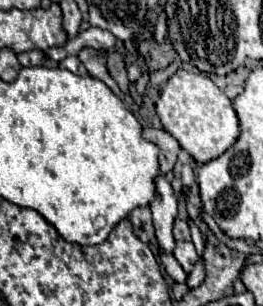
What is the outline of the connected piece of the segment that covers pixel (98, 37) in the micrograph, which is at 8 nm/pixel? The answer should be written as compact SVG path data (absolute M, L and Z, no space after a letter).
M91 27L81 31L77 37L69 40L63 47L52 47L46 51L47 58L60 62L70 55L77 55L84 47L114 50L117 46L116 37L107 30Z

